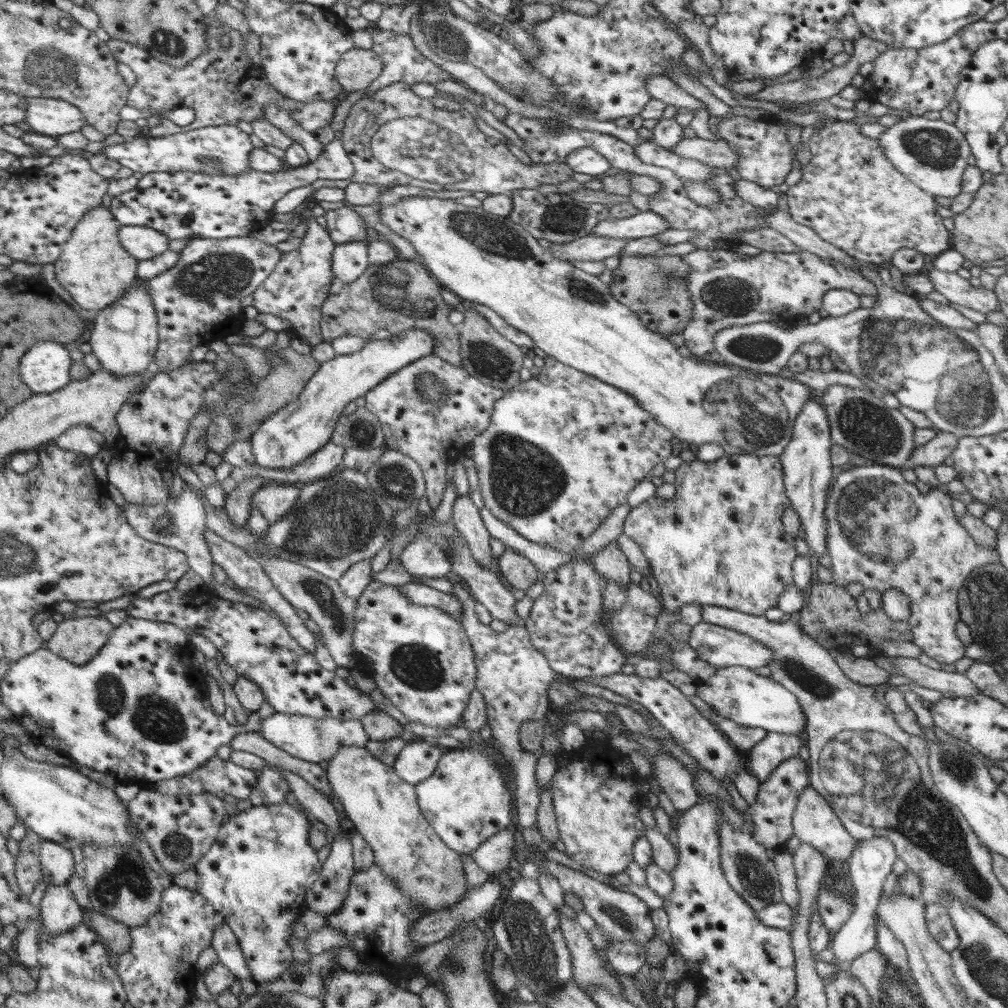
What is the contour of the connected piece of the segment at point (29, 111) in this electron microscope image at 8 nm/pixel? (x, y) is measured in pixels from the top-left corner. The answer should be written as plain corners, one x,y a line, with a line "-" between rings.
26,97
26,122
35,133
56,138
86,125
82,112
64,100

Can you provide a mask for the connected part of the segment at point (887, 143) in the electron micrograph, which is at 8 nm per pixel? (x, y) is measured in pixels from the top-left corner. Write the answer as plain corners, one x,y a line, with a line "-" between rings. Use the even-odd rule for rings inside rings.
910,115
887,127
876,142
880,144
888,163
926,193
947,198
954,198
961,193
962,176
964,169
969,166
966,160
971,154
971,148
955,123

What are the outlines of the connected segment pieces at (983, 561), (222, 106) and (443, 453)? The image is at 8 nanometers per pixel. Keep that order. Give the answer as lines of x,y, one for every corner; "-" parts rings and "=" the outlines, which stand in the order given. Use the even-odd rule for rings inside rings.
886,464
882,465
864,465
864,466
847,466
838,470
834,475
834,480
829,488
827,498
827,508
825,516
827,518
826,528
826,541
828,541
828,554
832,561
832,582
846,587
850,582
858,582
862,584
864,588
872,588
878,592
884,592
890,588
896,588
900,590
904,596
908,596
910,600
910,618
907,622
910,624
910,630
912,630
913,644
926,656
932,660
940,663
940,665
954,664
957,660
964,657
966,647
962,644
960,638
956,635
956,624
960,620
959,608
957,605
958,592
966,580
966,576
974,570
974,568
980,568
986,566
986,564
992,564
998,562
998,553
995,548
984,547
976,543
976,541
968,534
968,531
959,523
957,516
954,515
952,509
952,497
945,489
930,489
928,493
922,494
914,485
914,483
907,482
902,477
901,468
890,467
=
222,23
221,26
210,26
206,29
206,41
208,49
202,55
190,61
182,68
169,66
160,60
152,58
136,44
130,44
123,40
109,39
108,48
112,56
129,66
136,75
136,83
130,87
129,99
126,106
138,108
138,110
174,110
175,108
192,108
194,110
194,126
192,128
180,128
180,133
204,128
207,126
224,126
226,124
236,126
238,122
254,122
264,119
264,106
276,104
284,108
290,118
296,120
302,128
315,133
318,128
329,126
334,116
336,102
314,101
301,103
285,97
277,91
268,80
264,80
264,69
254,64
244,50
244,41
240,32
-
222,35
230,36
230,47
223,47
219,38
=
428,354
404,366
371,388
364,395
368,409
380,421
384,435
384,446
387,450
396,450
413,458
423,470
425,477
425,495
432,510
441,503
446,487
447,465
463,455
468,443
486,430
490,424
494,403
504,394
500,388
492,388
480,382
475,376
470,376
464,368
458,368
436,354

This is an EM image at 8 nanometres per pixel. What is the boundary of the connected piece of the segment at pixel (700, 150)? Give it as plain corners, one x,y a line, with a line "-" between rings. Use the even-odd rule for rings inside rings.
700,137
683,138
670,148
674,153
702,161
713,168
722,168
728,170
736,169
738,162
738,152
734,151
732,143
719,137
718,140
702,139

